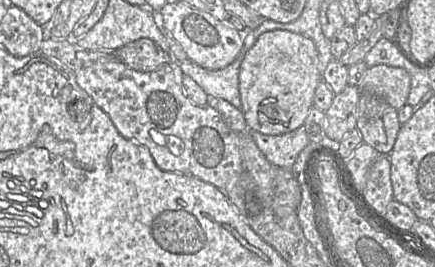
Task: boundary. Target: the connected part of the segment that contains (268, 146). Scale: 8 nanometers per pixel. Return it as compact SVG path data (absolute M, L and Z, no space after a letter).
M303 127L282 135L264 135L253 131L250 135L266 159L284 169L292 169L299 154L310 143Z

